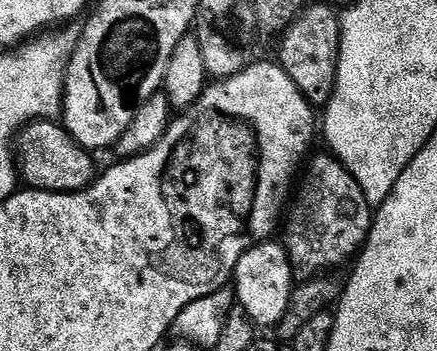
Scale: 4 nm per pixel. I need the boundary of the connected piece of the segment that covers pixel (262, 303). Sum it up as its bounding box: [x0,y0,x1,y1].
[231,243,295,329]

